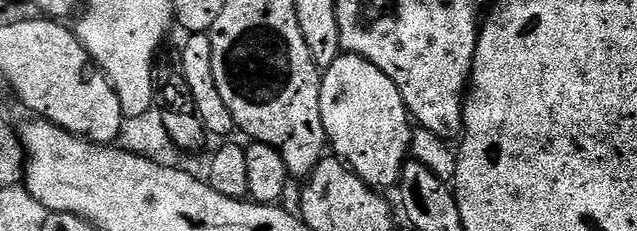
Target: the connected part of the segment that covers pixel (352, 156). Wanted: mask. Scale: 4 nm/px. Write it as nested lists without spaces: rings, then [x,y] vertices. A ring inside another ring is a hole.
[[[340,54],[322,72],[320,118],[333,155],[345,162],[369,188],[393,189],[410,152],[412,117],[392,78],[359,56]]]

